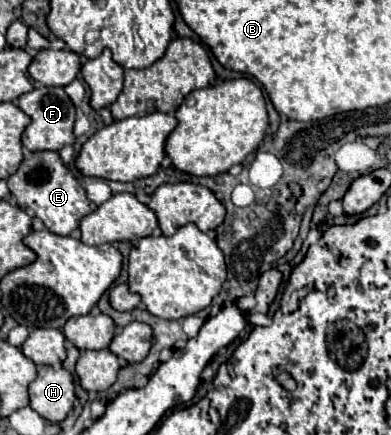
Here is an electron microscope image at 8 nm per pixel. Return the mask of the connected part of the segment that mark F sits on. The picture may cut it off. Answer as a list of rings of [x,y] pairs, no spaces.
[[[36,86],[32,92],[26,92],[18,98],[18,106],[24,114],[32,118],[30,126],[22,134],[22,144],[36,152],[36,150],[62,150],[66,144],[74,144],[74,120],[76,120],[76,108],[64,88],[52,88],[52,86]]]

